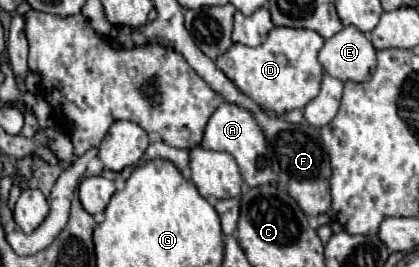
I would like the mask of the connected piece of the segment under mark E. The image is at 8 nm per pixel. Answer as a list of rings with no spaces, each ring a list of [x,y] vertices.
[[[354,25],[344,27],[326,39],[318,53],[318,61],[328,75],[340,81],[368,81],[376,65],[376,49]]]

